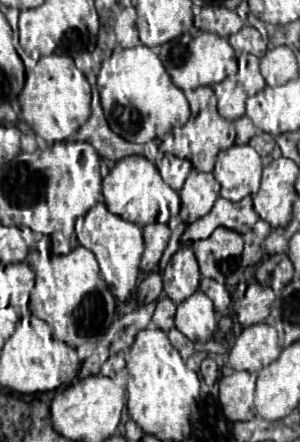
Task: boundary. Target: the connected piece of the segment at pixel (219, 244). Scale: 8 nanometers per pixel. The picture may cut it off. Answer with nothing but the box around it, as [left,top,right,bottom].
[193,226,243,276]

